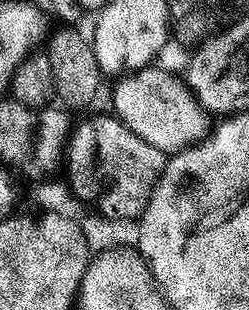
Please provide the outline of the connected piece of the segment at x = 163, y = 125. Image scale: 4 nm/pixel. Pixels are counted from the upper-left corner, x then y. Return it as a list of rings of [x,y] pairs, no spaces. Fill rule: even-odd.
[[[150,64],[142,70],[118,77],[116,82],[112,113],[128,130],[135,132],[139,140],[147,140],[147,144],[172,156],[209,137],[211,115],[198,104],[196,96],[178,75],[176,78],[171,71]]]

